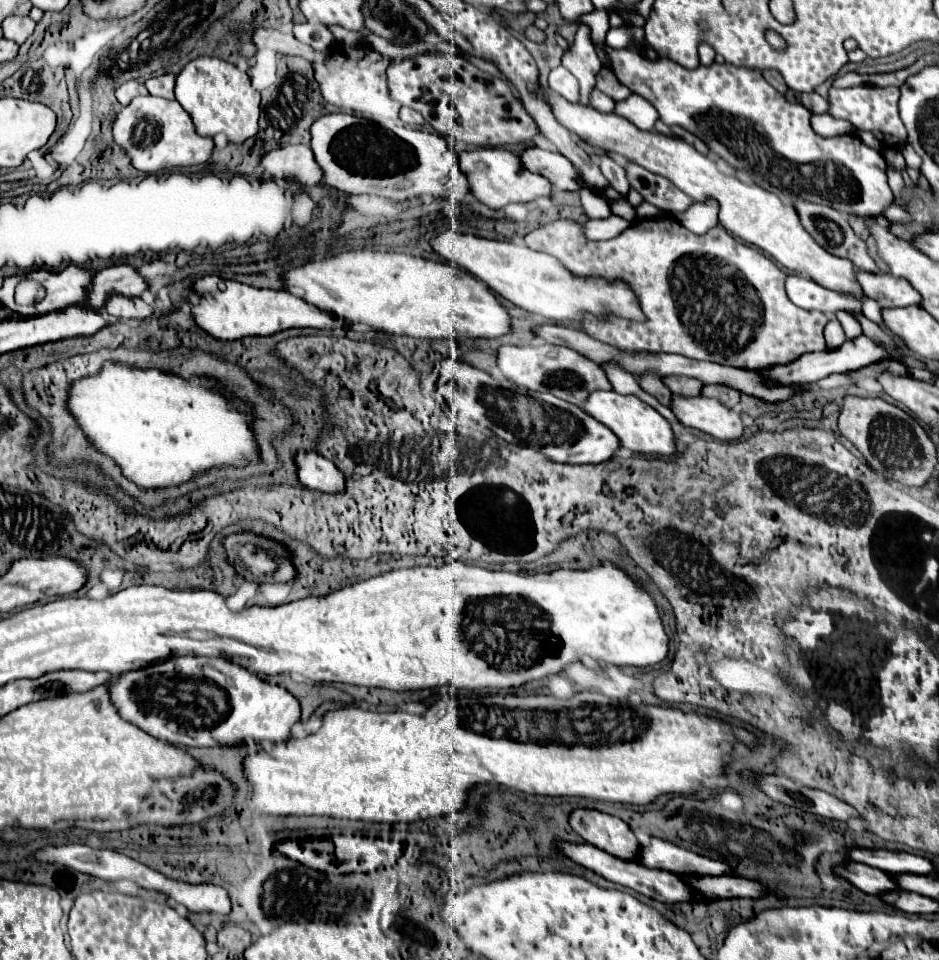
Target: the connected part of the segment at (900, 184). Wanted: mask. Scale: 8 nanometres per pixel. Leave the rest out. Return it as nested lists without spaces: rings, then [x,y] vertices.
[[[887,168],[888,184],[894,193],[901,193],[904,188],[904,181],[899,171]]]

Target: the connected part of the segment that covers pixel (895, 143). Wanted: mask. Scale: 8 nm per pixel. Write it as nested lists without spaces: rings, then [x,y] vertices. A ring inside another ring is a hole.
[[[853,86],[845,90],[831,88],[829,90],[829,114],[835,118],[849,120],[855,128],[873,132],[885,148],[901,148],[903,144],[907,144],[907,130],[899,118],[897,100],[899,100],[899,88],[895,86],[887,86],[887,88]]]

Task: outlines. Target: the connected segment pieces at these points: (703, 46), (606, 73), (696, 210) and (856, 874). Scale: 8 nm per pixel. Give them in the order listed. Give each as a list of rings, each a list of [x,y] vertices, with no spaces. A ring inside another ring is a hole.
[[[701,42],[699,44],[699,60],[701,60],[701,64],[709,66],[709,64],[713,64],[713,58],[715,58],[715,50],[707,42]]]
[[[601,68],[597,74],[597,90],[601,90],[603,94],[611,96],[613,100],[625,100],[631,96],[631,92],[627,88],[623,88],[623,84],[619,84],[619,80],[615,80],[615,74],[607,68]]]
[[[693,204],[685,212],[675,214],[675,220],[679,220],[693,234],[703,234],[713,226],[717,226],[715,204]]]
[[[847,862],[841,868],[835,868],[835,872],[839,876],[843,876],[845,880],[849,880],[853,886],[857,886],[859,890],[863,890],[865,894],[885,894],[885,892],[893,892],[899,890],[895,878],[879,868],[871,868],[867,864],[859,864],[859,862]]]

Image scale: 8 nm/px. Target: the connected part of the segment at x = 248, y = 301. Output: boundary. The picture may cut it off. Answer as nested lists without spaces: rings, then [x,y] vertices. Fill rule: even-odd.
[[[201,276],[193,282],[193,290],[201,302],[191,304],[195,324],[217,340],[241,340],[245,336],[271,336],[287,328],[337,328],[345,326],[331,314],[291,296],[285,290],[257,290],[241,282],[223,280],[225,288],[219,290],[217,276]]]

